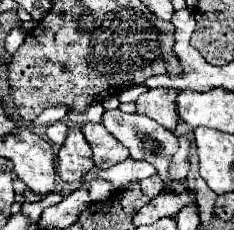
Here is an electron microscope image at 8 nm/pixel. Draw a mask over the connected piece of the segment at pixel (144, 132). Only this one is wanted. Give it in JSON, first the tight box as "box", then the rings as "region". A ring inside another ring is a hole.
{"box":[103,109,187,195],"region":[[[107,109],[103,113],[103,125],[105,125],[105,129],[109,129],[109,133],[113,137],[117,137],[129,149],[131,159],[147,161],[147,163],[151,163],[157,169],[159,177],[163,179],[163,185],[169,187],[169,193],[175,193],[175,195],[185,193],[185,189],[187,189],[185,179],[173,179],[171,173],[169,173],[171,159],[173,159],[173,155],[177,153],[177,147],[179,147],[177,137],[169,129],[157,125],[153,119],[149,119],[145,115],[137,115],[137,113],[129,115],[129,113],[123,113],[121,109]]]}

